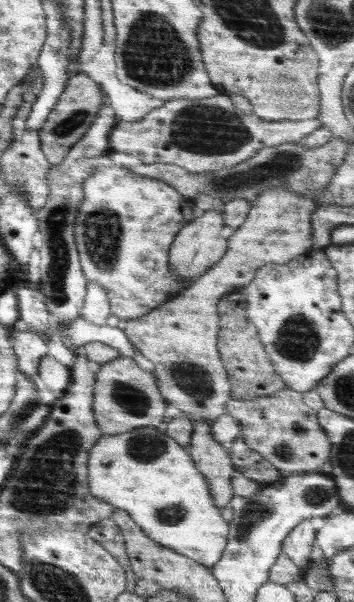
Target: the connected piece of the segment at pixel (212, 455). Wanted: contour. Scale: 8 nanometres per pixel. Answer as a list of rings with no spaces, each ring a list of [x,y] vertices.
[[[197,420],[193,424],[187,452],[193,458],[199,474],[203,474],[205,482],[209,484],[209,492],[215,506],[223,508],[228,506],[228,502],[234,496],[231,483],[237,471],[229,456],[229,446],[218,444],[211,437],[211,424],[213,422],[205,420]]]

